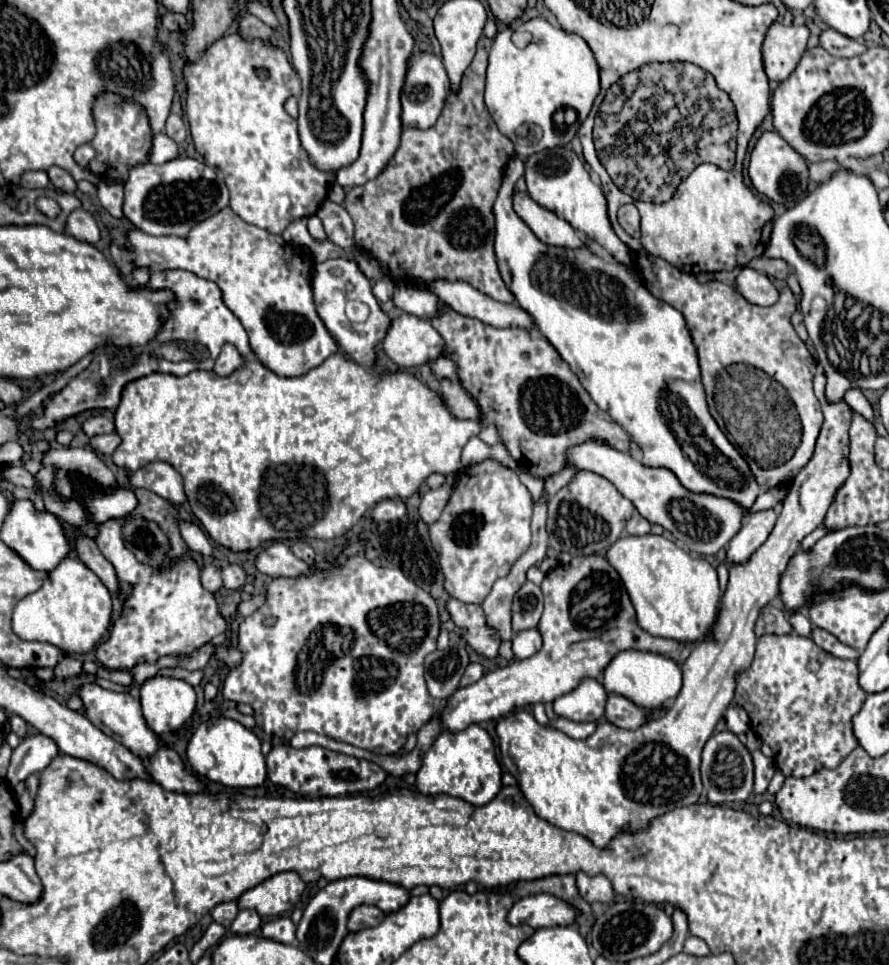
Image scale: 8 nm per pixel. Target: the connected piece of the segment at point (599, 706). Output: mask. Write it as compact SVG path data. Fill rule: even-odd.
M584 678L572 692L554 700L554 712L574 722L596 722L604 716L606 700L606 688L594 678Z

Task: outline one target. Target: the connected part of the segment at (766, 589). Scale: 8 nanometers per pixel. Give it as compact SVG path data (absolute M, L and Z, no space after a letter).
M818 372L814 378L814 392L822 404L824 424L820 428L812 458L792 480L790 492L782 502L782 512L768 540L746 562L728 566L730 578L728 578L728 588L720 602L720 616L712 628L712 634L706 640L702 640L698 646L694 646L688 660L684 662L682 666L684 684L674 704L670 706L670 710L658 720L652 720L650 724L640 726L638 730L624 730L610 722L602 722L596 726L594 734L588 736L586 740L574 740L550 724L546 726L538 724L532 712L528 710L514 710L508 716L504 716L504 722L496 724L502 764L518 780L526 800L532 804L534 812L542 820L562 830L582 834L588 840L592 840L596 846L604 848L610 842L610 838L624 828L628 830L644 828L652 818L664 812L698 802L702 794L702 780L700 780L702 748L712 736L714 726L724 716L726 708L734 698L736 672L748 668L748 664L752 662L754 646L756 646L754 624L756 624L758 612L762 610L762 606L766 606L772 598L778 596L780 574L784 572L788 560L800 548L802 538L812 530L816 530L818 526L822 526L822 520L826 516L826 510L832 504L832 496L836 488L840 488L840 484L848 478L848 460L844 460L844 456L848 456L848 424L852 420L852 410L846 402L826 404L824 386L826 386L826 376Z

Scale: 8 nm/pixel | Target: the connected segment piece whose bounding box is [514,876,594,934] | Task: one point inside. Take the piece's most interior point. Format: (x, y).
(564, 887)

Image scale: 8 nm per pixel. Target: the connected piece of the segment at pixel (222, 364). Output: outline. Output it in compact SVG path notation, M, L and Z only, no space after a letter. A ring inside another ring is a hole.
M224 344L224 346L222 346L222 352L220 352L218 360L216 360L214 372L216 372L218 376L230 376L236 368L242 366L242 362L244 362L244 358L242 358L242 354L236 350L236 346Z

